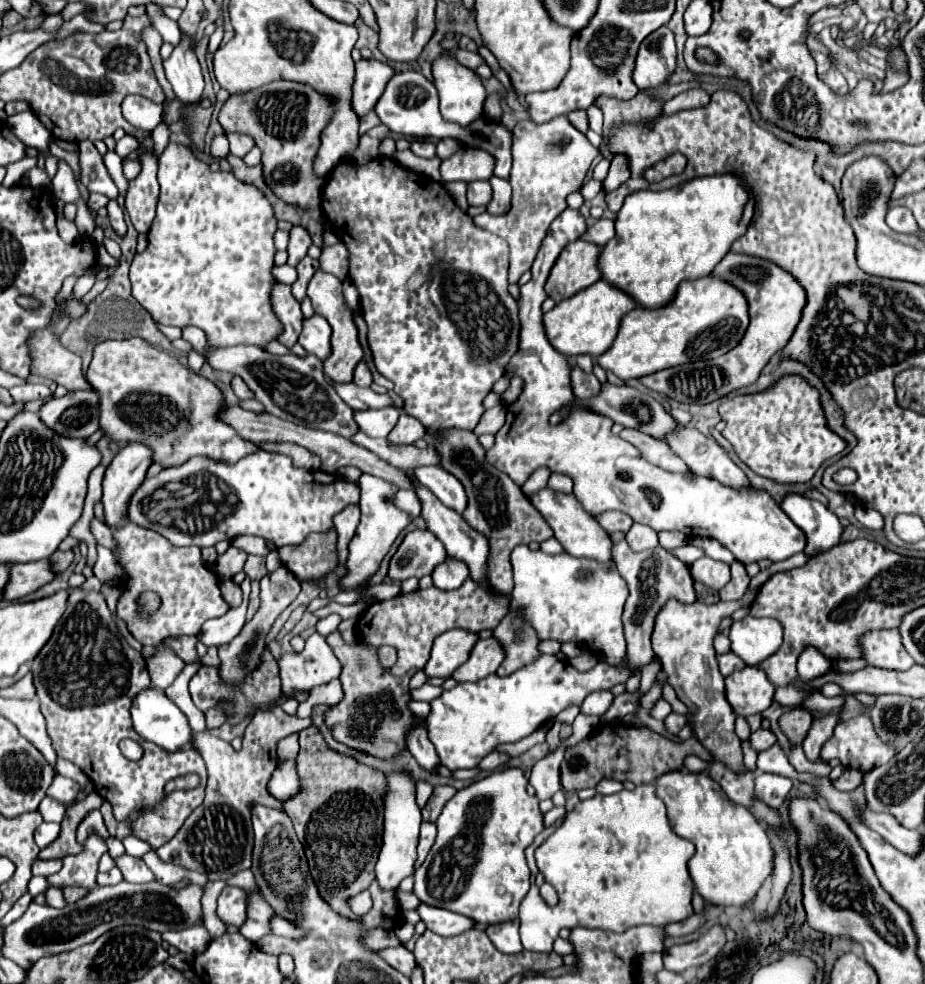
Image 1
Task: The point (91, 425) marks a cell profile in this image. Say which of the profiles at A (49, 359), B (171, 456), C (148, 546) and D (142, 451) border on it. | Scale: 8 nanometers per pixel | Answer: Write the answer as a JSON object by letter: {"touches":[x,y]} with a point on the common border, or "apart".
{"A":{"touches":[80,389]},"B":{"touches":[99,407]},"C":"apart","D":"apart"}

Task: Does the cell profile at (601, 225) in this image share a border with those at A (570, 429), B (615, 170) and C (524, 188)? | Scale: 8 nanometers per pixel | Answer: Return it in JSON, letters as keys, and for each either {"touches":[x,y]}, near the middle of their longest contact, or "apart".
{"A":{"touches":[585,230]},"B":"apart","C":"apart"}

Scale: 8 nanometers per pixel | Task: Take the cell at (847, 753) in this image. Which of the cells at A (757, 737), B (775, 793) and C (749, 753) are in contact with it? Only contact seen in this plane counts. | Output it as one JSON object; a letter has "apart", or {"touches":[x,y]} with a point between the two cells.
{"A":"apart","B":"apart","C":"apart"}

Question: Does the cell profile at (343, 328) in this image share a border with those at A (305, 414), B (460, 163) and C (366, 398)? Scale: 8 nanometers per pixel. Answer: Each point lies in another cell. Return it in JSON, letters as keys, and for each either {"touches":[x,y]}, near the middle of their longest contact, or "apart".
{"A":{"touches":[324,371]},"B":"apart","C":{"touches":[339,380]}}

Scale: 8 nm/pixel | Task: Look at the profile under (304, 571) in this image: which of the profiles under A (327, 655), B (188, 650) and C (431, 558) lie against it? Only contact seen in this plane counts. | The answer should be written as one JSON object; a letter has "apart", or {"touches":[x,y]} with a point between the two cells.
{"A":"apart","B":"apart","C":"apart"}

